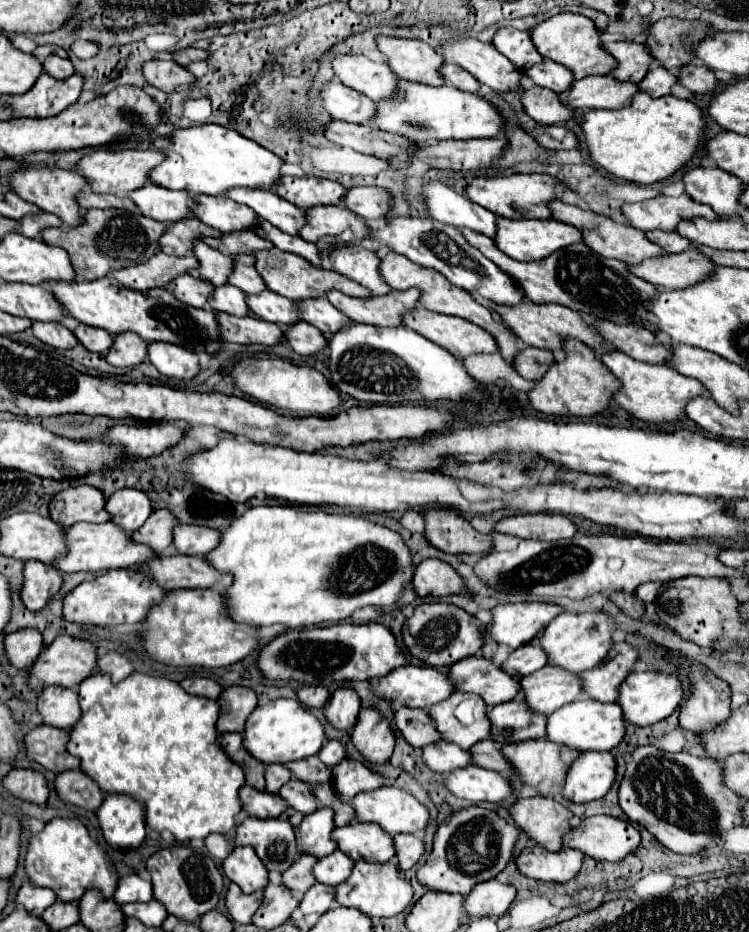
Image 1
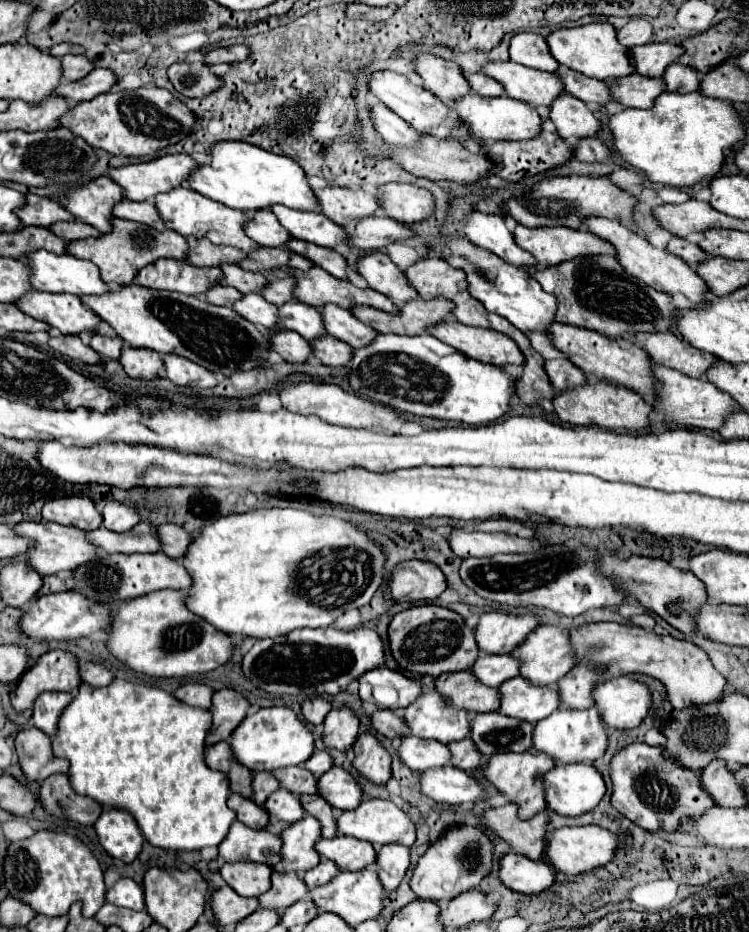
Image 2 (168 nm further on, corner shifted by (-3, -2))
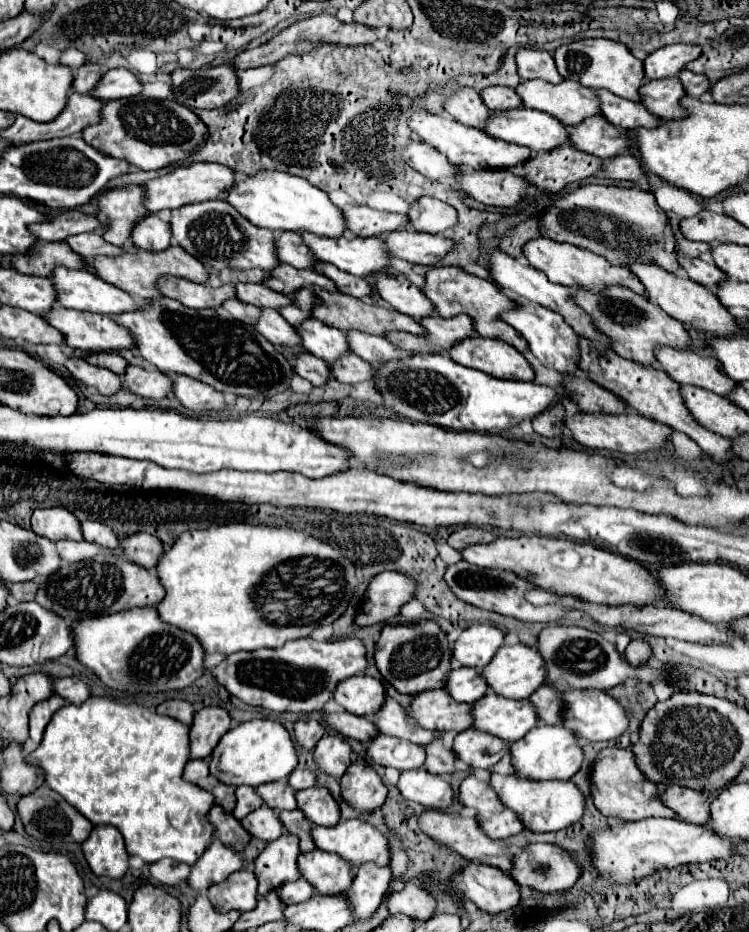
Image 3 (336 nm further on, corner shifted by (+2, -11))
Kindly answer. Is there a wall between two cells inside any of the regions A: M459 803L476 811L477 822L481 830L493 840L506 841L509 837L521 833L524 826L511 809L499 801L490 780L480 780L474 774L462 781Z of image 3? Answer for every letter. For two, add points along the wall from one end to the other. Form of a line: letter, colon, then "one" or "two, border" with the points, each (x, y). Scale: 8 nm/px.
A: one

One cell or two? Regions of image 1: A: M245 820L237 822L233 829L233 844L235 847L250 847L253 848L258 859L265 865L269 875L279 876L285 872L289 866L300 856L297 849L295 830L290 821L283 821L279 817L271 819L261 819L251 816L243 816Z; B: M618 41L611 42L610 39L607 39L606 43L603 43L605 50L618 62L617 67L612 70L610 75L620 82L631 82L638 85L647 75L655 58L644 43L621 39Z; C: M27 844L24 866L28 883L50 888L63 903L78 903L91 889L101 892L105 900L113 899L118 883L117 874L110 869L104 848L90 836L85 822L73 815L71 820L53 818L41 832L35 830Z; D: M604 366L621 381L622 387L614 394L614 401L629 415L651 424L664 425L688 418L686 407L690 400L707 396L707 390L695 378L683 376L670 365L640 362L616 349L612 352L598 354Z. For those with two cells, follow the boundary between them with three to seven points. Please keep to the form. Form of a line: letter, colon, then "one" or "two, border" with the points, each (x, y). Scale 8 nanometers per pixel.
A: one
B: one
C: one
D: one

